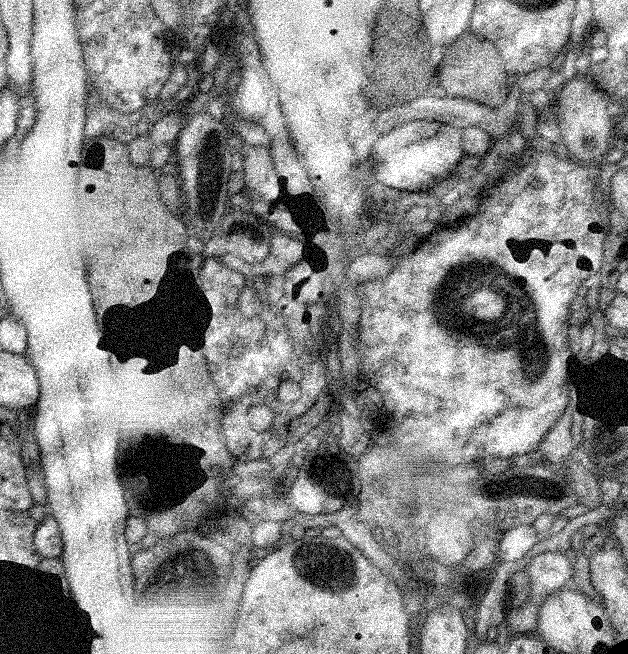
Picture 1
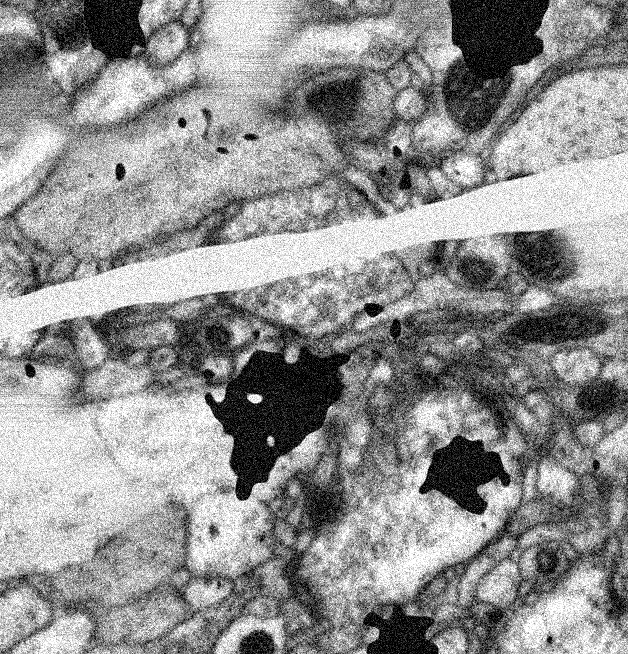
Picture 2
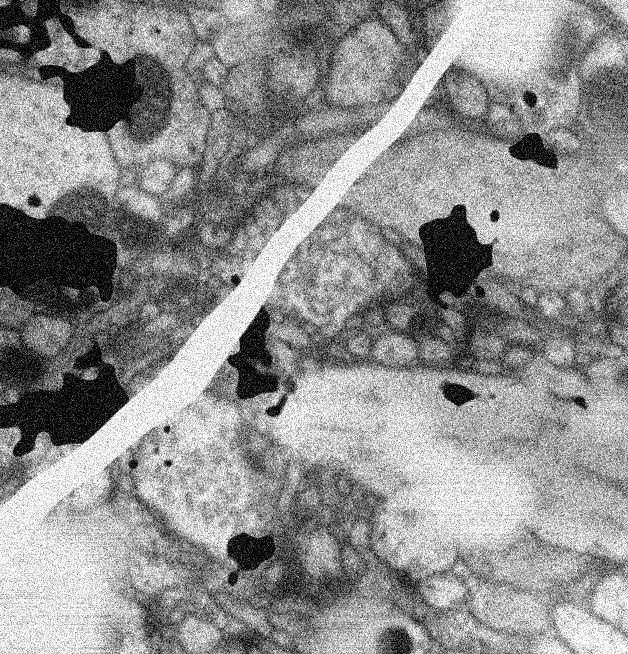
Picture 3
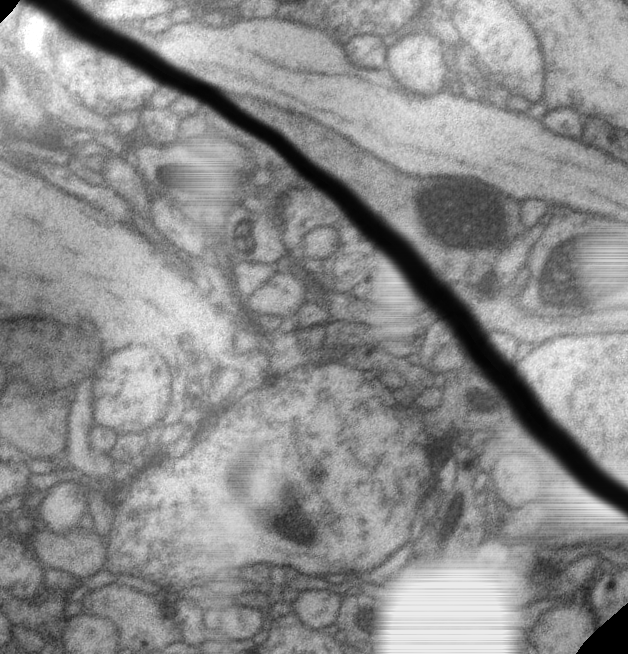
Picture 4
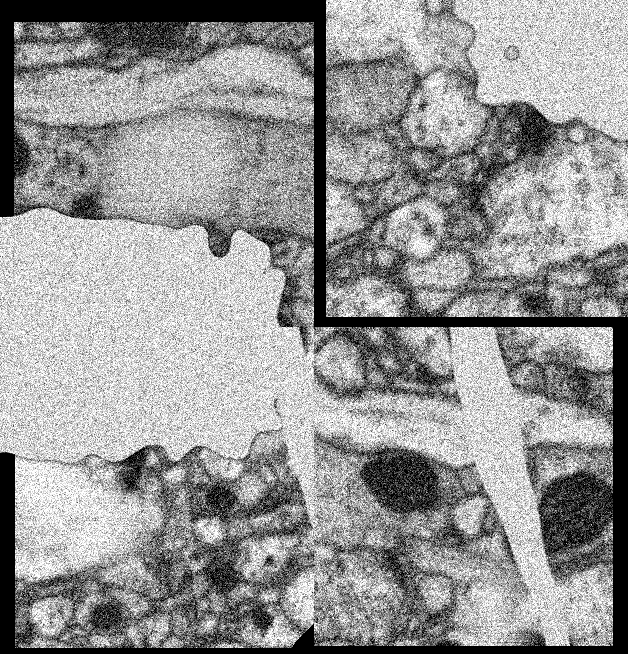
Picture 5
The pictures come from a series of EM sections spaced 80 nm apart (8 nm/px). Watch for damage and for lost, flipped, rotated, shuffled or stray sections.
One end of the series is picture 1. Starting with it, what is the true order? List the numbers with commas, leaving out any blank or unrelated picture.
1, 4, 5, 2, 3

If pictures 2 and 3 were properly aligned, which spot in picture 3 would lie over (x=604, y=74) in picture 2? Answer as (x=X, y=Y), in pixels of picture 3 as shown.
(x=15, y=87)

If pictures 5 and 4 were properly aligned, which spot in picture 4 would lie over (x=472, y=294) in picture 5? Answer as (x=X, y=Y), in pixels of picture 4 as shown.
(x=109, y=584)

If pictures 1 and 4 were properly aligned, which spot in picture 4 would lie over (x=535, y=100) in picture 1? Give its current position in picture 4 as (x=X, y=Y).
(x=52, y=490)

